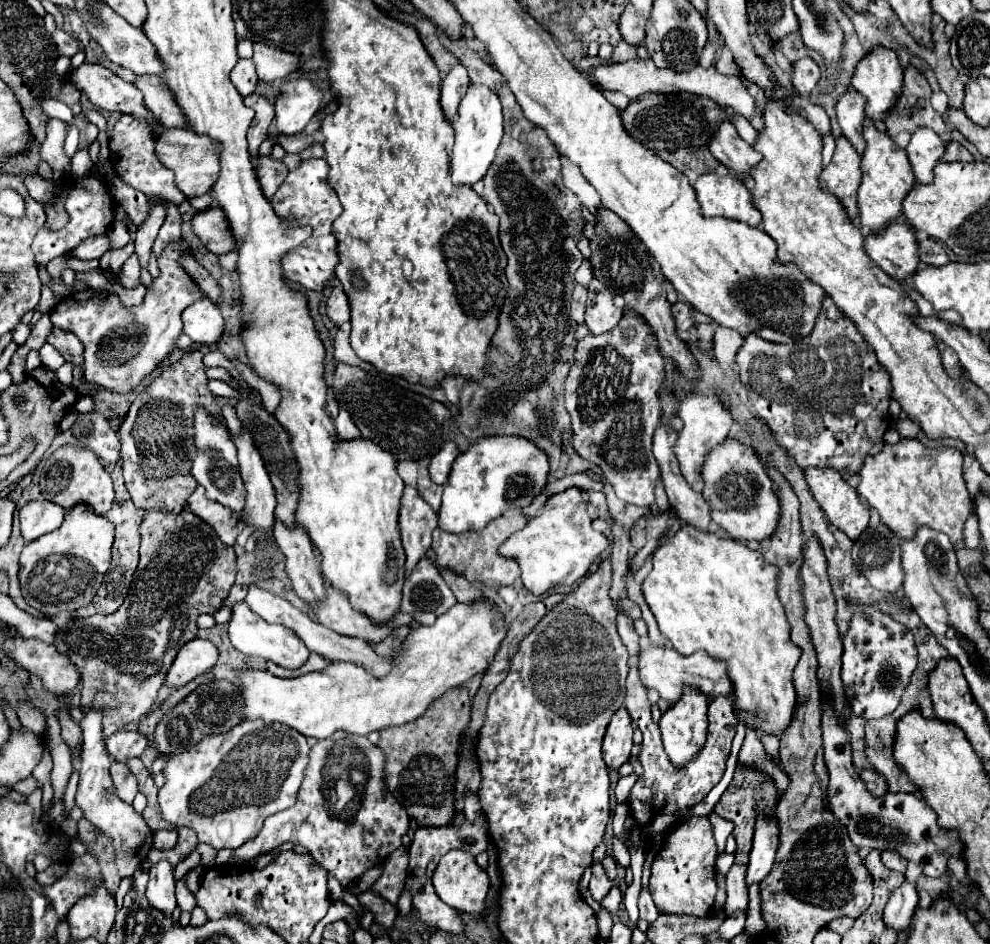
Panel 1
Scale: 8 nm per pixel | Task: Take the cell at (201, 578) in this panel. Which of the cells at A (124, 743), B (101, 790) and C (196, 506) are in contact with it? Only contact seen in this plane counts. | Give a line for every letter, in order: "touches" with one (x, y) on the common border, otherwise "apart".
A: touches (116, 732)
B: touches (101, 721)
C: touches (209, 525)

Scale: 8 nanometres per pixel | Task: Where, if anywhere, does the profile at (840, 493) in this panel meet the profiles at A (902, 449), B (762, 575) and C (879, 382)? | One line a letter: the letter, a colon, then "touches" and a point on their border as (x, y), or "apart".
A: touches (862, 499)
B: apart
C: touches (826, 468)

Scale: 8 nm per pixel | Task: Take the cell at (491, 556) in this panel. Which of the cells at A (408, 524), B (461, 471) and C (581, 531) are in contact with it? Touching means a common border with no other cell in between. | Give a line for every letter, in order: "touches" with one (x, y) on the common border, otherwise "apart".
A: touches (431, 536)
B: touches (477, 529)
C: touches (513, 556)

